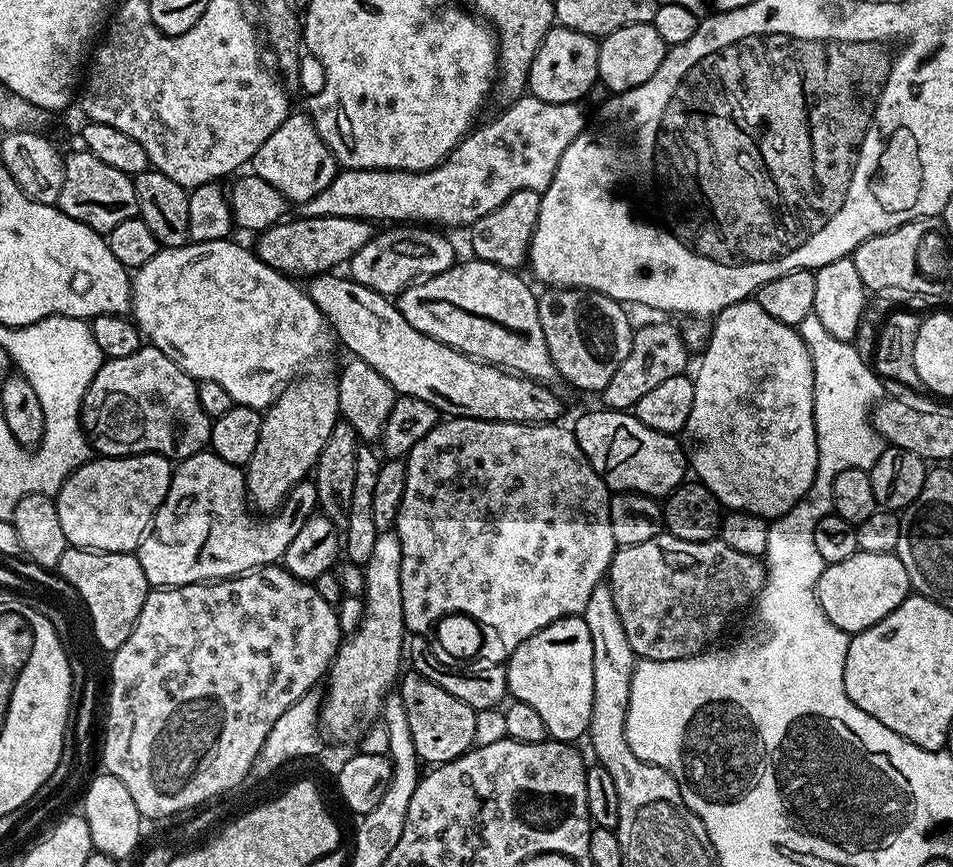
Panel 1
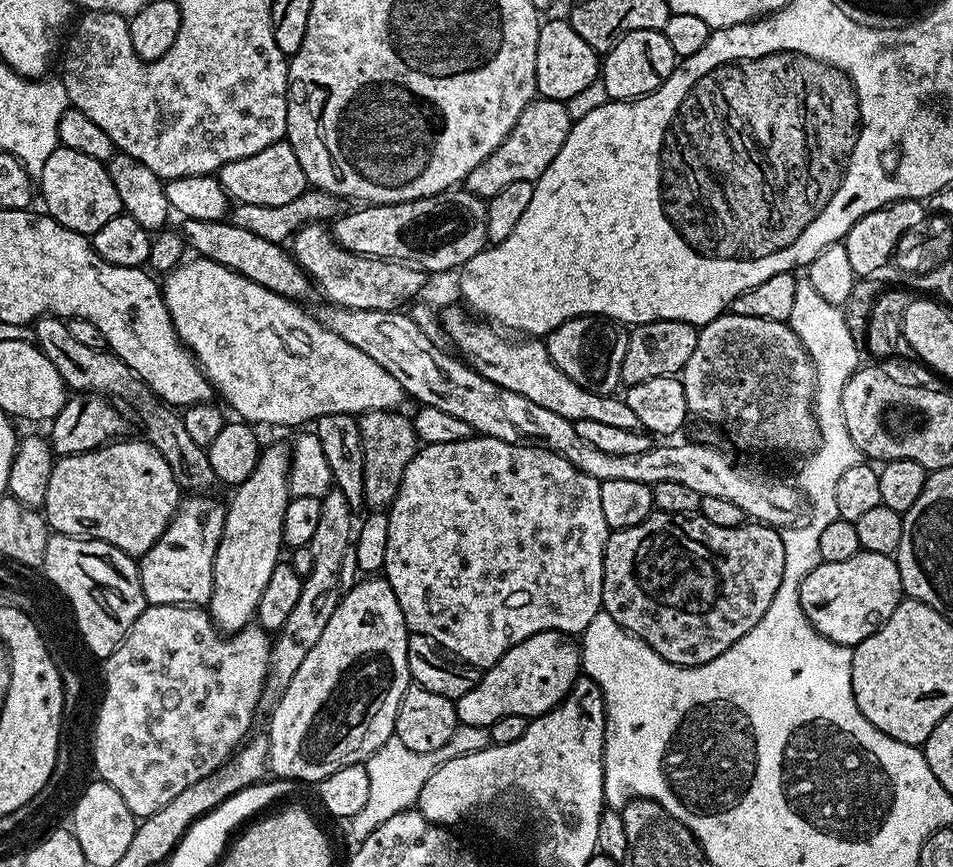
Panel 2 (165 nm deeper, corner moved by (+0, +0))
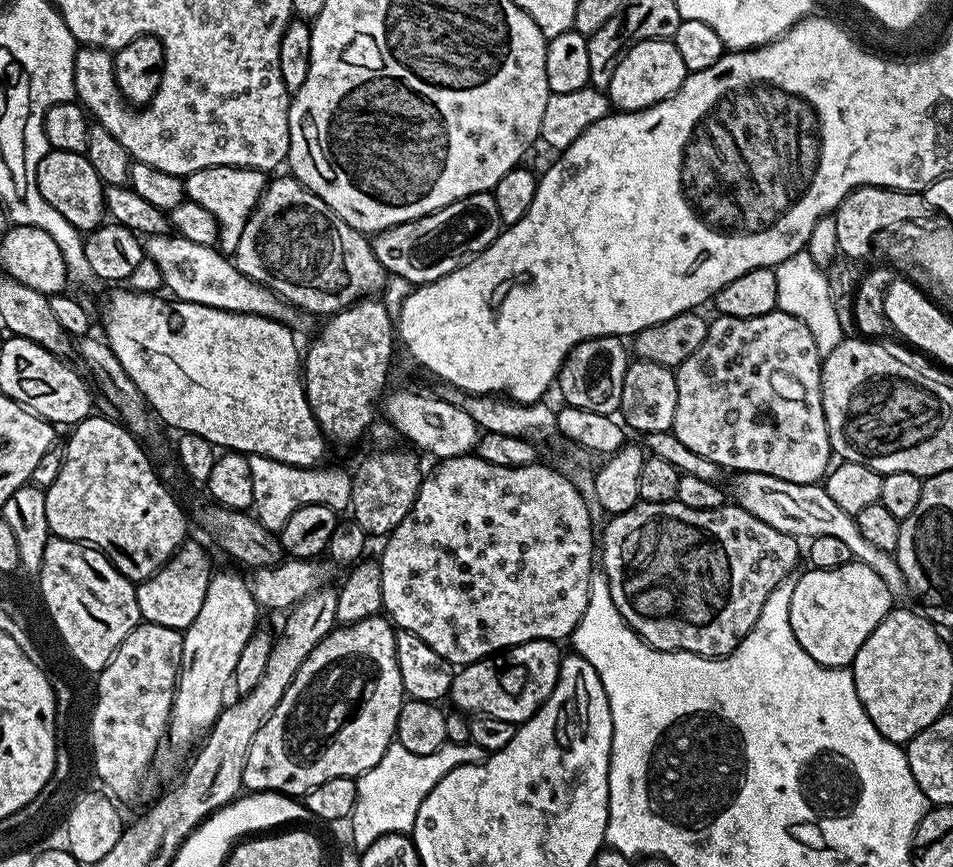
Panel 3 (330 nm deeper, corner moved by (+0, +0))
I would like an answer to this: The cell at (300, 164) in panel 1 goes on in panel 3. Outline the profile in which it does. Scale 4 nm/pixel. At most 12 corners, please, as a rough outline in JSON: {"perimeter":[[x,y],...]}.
{"perimeter":[[256,168],[183,177],[185,197],[214,214],[218,248],[235,253],[268,182]]}

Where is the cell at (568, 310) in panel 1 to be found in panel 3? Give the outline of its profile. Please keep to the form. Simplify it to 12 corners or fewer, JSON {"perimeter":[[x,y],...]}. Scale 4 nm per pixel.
{"perimeter":[[578,342],[560,368],[569,408],[619,413],[630,348]]}

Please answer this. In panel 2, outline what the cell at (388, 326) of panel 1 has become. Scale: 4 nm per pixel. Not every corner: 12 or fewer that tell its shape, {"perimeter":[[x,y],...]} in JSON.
{"perimeter":[[227,219],[183,221],[183,239],[293,302],[314,292],[284,244]]}

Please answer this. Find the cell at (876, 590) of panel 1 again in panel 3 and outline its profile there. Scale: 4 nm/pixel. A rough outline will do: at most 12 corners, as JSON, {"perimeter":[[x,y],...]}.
{"perimeter":[[853,562],[792,584],[794,638],[848,668],[894,607],[886,582]]}

